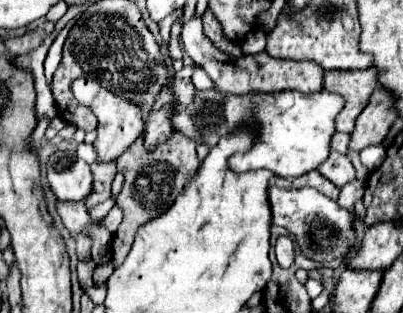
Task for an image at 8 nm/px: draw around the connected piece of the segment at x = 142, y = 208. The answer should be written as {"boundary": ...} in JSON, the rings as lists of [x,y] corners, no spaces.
{"boundary":[[[173,132],[173,136],[167,138],[167,142],[155,146],[153,152],[147,150],[145,138],[137,138],[119,156],[117,170],[123,172],[125,184],[123,184],[121,194],[117,196],[117,206],[123,210],[123,222],[121,222],[117,234],[113,236],[113,242],[111,242],[111,254],[113,254],[115,266],[119,266],[125,260],[125,256],[133,244],[137,228],[143,222],[165,212],[175,202],[175,196],[183,190],[185,182],[197,172],[199,164],[201,162],[197,160],[195,140],[187,138],[185,134],[179,134],[179,132]]]}

